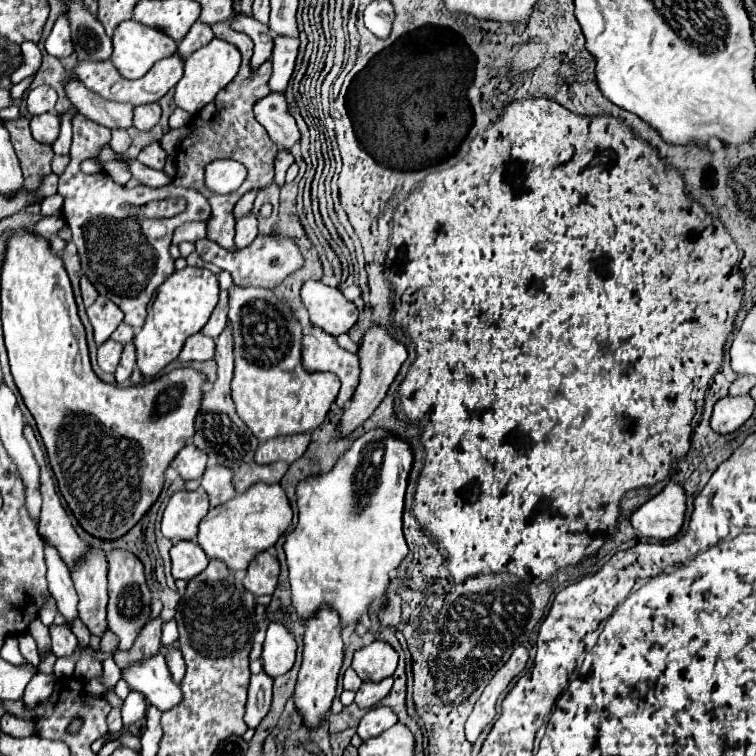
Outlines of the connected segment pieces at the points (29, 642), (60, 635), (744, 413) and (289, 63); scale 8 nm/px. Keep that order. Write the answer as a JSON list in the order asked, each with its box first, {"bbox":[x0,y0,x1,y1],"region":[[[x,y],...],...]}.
[{"bbox":[17,632,39,666],"region":[[[23,632],[23,636],[17,636],[19,640],[19,650],[23,654],[23,658],[27,662],[31,662],[33,666],[39,664],[39,652],[37,652],[37,642],[33,640],[33,636],[29,632]]]},{"bbox":[49,624,77,656],"region":[[[51,624],[49,626],[49,632],[51,632],[51,650],[55,656],[69,656],[73,654],[75,646],[77,646],[77,638],[75,634],[71,632],[71,628],[67,624]]]},{"bbox":[711,396,755,434],"region":[[[725,396],[725,398],[721,398],[713,406],[711,428],[719,434],[735,432],[753,414],[753,406],[755,406],[755,402],[751,396],[739,396],[739,398]]]},{"bbox":[269,36,299,92],"region":[[[277,36],[275,38],[275,48],[273,48],[273,74],[269,80],[271,92],[285,92],[289,78],[295,68],[297,60],[297,50],[299,50],[299,40],[287,38],[287,36]]]}]

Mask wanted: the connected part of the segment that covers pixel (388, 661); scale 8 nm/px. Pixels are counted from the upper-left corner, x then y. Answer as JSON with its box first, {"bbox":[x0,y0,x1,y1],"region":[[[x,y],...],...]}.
{"bbox":[353,640,397,682],"region":[[[373,640],[353,656],[353,670],[363,682],[381,682],[393,676],[397,668],[397,652],[385,640]]]}

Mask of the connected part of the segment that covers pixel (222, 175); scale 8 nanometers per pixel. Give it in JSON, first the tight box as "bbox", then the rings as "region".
{"bbox":[204,160,247,194],"region":[[[215,160],[207,164],[204,172],[205,185],[215,194],[235,192],[247,176],[247,168],[235,160]]]}

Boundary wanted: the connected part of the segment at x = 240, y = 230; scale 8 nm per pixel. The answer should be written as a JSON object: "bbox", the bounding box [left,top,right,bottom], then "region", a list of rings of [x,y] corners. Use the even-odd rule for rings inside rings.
{"bbox":[235,214,257,248],"region":[[[253,214],[237,220],[237,234],[235,234],[235,246],[245,248],[257,238],[257,218]]]}

